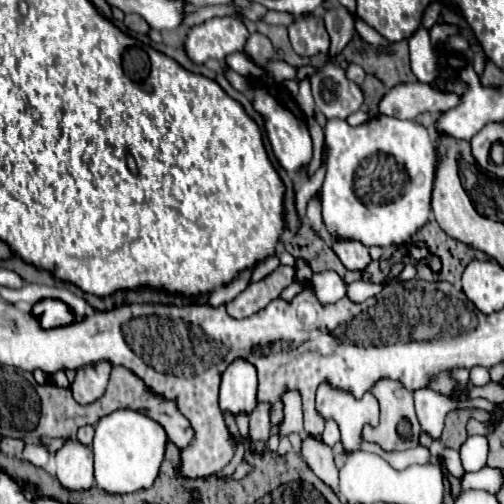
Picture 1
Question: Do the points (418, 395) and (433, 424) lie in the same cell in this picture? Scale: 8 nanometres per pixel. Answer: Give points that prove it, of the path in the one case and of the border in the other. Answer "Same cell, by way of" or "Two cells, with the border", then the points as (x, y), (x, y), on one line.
Same cell, by way of (431, 405)

